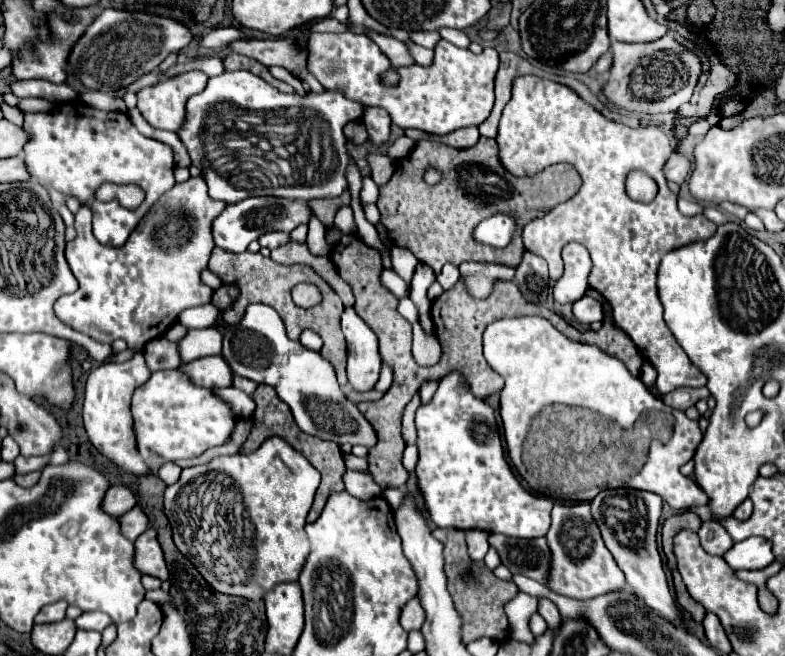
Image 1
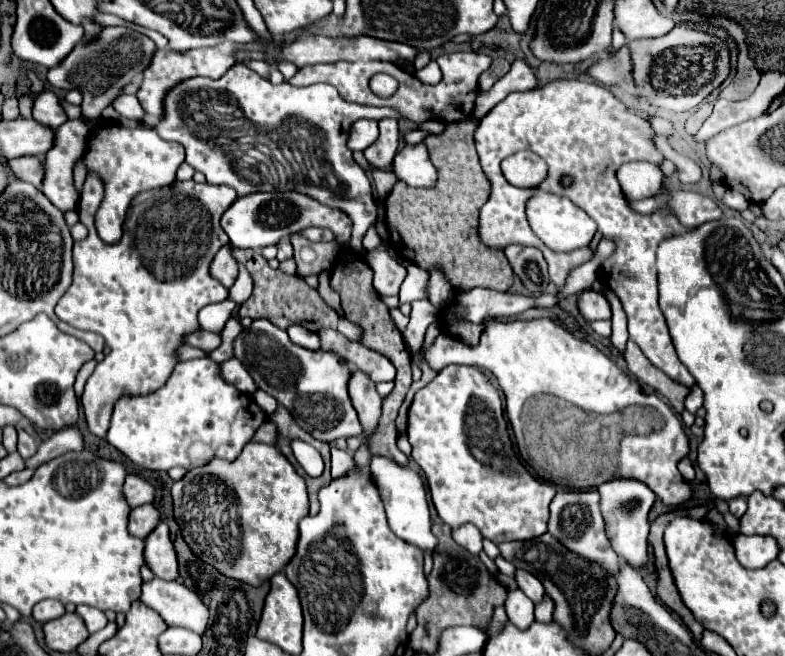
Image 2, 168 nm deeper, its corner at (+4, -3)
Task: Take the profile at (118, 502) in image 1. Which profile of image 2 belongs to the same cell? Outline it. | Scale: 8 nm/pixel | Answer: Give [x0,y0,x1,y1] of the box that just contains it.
[122,475,156,507]

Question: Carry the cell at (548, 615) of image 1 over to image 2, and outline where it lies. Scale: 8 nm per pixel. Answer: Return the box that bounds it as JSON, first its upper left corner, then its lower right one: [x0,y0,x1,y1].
[516,571,544,605]

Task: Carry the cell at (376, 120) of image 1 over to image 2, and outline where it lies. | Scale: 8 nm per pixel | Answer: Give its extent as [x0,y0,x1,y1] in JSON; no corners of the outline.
[364,119,398,169]

